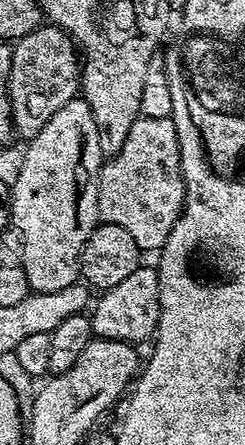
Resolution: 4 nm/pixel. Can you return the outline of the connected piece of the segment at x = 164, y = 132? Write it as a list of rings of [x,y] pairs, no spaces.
[[[141,117],[130,125],[126,145],[100,168],[98,213],[110,225],[126,229],[141,252],[159,252],[184,207],[184,175],[180,171],[180,142],[176,120]]]

